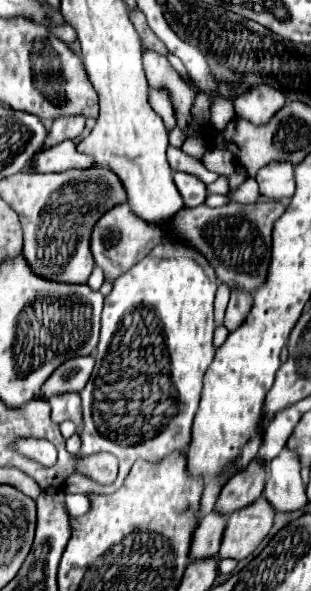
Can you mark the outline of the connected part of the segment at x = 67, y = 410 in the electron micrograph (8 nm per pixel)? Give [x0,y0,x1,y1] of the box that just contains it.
[50,392,82,426]

